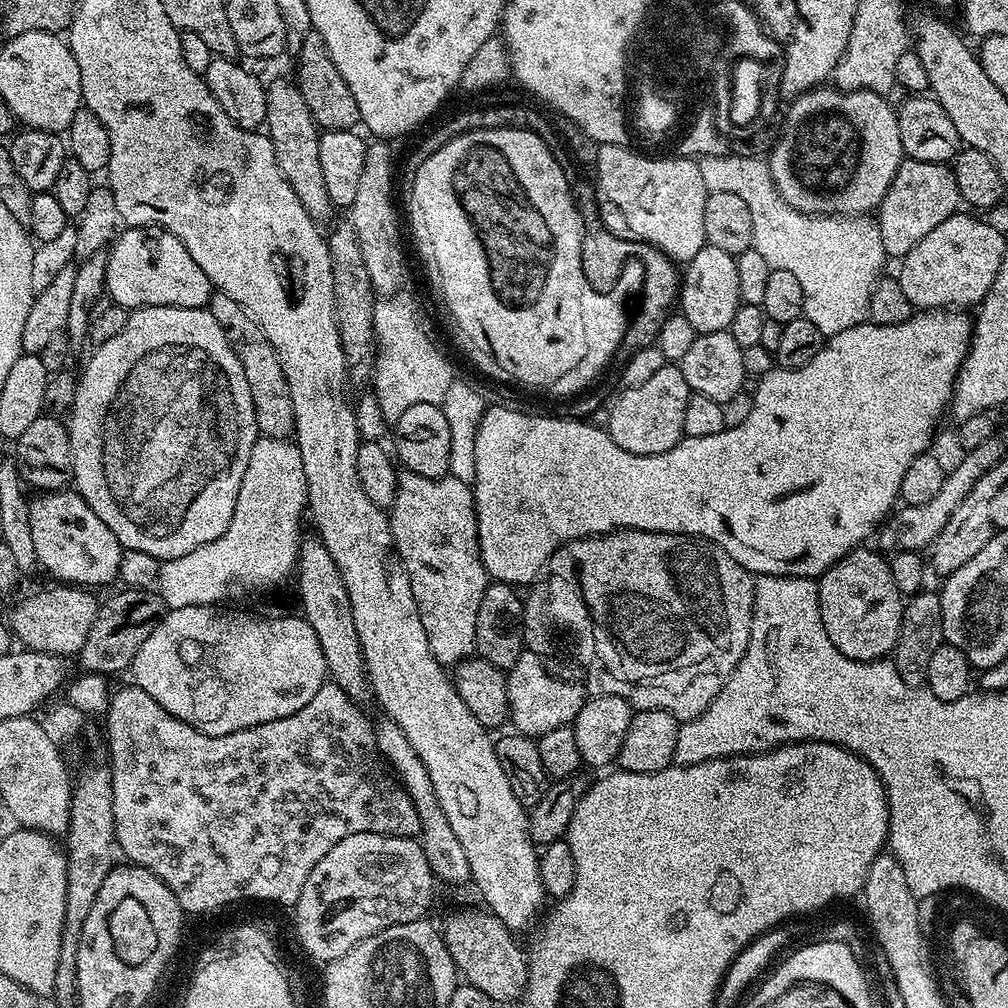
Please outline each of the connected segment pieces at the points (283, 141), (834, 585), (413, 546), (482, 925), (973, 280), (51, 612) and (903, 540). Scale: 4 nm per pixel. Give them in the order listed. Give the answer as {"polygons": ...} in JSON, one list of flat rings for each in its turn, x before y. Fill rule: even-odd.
{"polygons":[[[291,79,267,81,264,124,266,135,272,139,274,158,278,158,278,166,286,182,290,182,294,194,298,194,298,202,302,202,302,206,313,220,323,222,334,212,334,205,330,202,330,194,326,190,322,158,318,158,321,129,317,128,310,114,310,106,306,106,306,98,302,98,300,88]],[[868,547,856,548,834,562,818,578,816,589,826,638,851,660,882,660,895,649,906,603,894,586,891,563,875,547]],[[404,470,396,482,394,502,390,509,392,539,396,552,410,578,410,590,414,590,414,602,418,602,418,618,426,630,426,642,430,642,430,654,445,666,455,666,476,652,476,627,478,606,482,606,482,594,488,589,490,577,484,569,478,546,476,525,476,500,470,484,454,475,426,478,422,474]],[[482,908,460,910,442,924,441,935,451,960,467,983,477,986,496,1004,519,999,528,982,527,955,522,948,520,950,515,935,498,917]],[[958,210,946,218,946,222,934,226,934,230,899,261,902,294,906,294,913,309,940,310,945,306,984,303,990,286,994,286,994,278,998,278,998,266,1002,266,1002,258,1006,255,1006,236,988,224,987,219,980,217,979,220,976,216,979,215]],[[84,586,56,587,60,588,48,588,26,597,12,612,10,631,19,643,20,640,24,643,21,645,25,649,72,658,82,650,86,634,90,634,90,626,94,626,98,600]],[[993,438,982,442,982,446,965,451,963,455,964,461,962,461,953,472,951,469,951,471,945,475,942,490,938,490,938,498,930,498,930,502,922,502,922,506,901,507,899,511,879,529,878,537,880,536,881,544,879,544,879,547,883,549,885,553,920,552,932,545,938,538,942,526,946,526,946,522,954,514,956,507,968,497,970,490,982,479,988,469,995,468,999,460,1005,459,1006,452,1004,452,1004,444,1000,441,1000,438]]]}

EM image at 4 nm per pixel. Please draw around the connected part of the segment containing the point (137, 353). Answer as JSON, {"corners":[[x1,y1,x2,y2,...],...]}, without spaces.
{"corners":[[150,306,129,311,123,330,114,334,110,342,99,345,88,360,84,373,79,373,76,382,76,397,72,403,74,414,67,417,68,437,72,451,72,479,75,491,114,530,120,547,125,550,142,550,154,554,160,561,182,558,214,538,222,538,234,518,234,506,238,502,238,490,242,486,242,474,246,474,246,462,250,462,250,450,257,438,254,402,250,398,250,386,246,374,222,330,208,308,179,308,178,306]]}

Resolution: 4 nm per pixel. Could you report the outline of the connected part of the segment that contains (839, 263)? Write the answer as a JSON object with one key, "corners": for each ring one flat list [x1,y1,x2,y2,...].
{"corners":[[709,154,699,157,702,170,702,182,706,182,709,192,725,192,738,194,742,202,750,209,750,222,754,222,754,238,752,248,762,254,771,269,790,270,794,278,802,285,804,299,803,319,814,322,818,330,827,338,842,330,850,330,850,326,858,326,869,319,868,307,872,292,876,289,876,281,881,279,886,263,880,225,871,215,857,214,841,216,839,214,813,214,800,212,790,206,778,194,774,186,774,178,768,169,767,159,743,154,744,156,715,156]]}

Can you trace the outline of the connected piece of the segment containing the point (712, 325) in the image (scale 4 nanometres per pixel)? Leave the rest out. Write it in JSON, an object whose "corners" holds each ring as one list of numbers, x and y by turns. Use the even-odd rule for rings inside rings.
{"corners":[[705,243,694,258,687,261,682,272,682,283,678,293,678,308,694,326,697,334,702,332,722,332,728,329,734,318,734,310,742,303,739,292,737,257,726,254,726,250,718,250,718,246]]}

